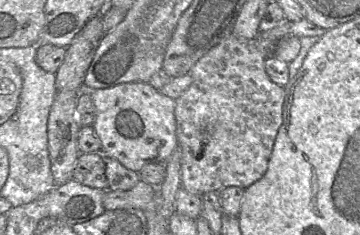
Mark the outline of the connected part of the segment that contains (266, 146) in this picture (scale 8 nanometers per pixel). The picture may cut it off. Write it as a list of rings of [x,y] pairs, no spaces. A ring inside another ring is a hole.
[[[231,33],[191,68],[192,83],[175,100],[178,147],[181,150],[181,187],[203,195],[230,186],[244,190],[265,174],[277,132],[282,125],[284,87],[272,82],[265,71],[267,57],[257,48],[255,39]]]

